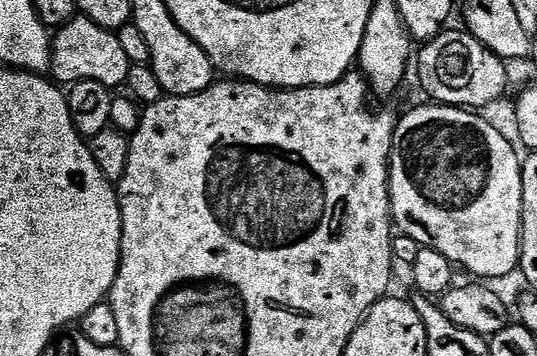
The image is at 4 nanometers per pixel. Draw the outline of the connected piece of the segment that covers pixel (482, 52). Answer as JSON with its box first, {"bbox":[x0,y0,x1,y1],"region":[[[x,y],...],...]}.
{"bbox":[417,30,508,110],"region":[[[444,30],[432,40],[426,41],[423,48],[418,49],[417,64],[419,60],[419,80],[423,88],[428,92],[432,101],[441,104],[454,104],[456,108],[468,110],[483,110],[486,104],[495,104],[507,92],[507,68],[508,65],[500,56],[488,50],[476,36],[466,30],[451,32]]]}

